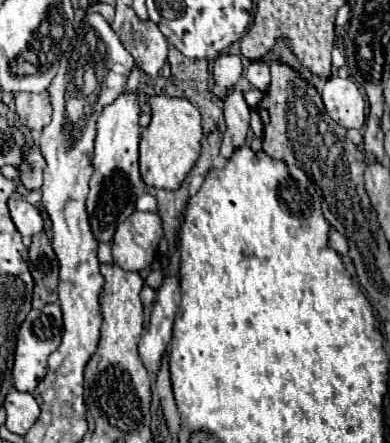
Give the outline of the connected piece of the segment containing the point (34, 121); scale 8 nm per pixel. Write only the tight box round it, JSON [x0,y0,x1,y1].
[17,93,51,131]

